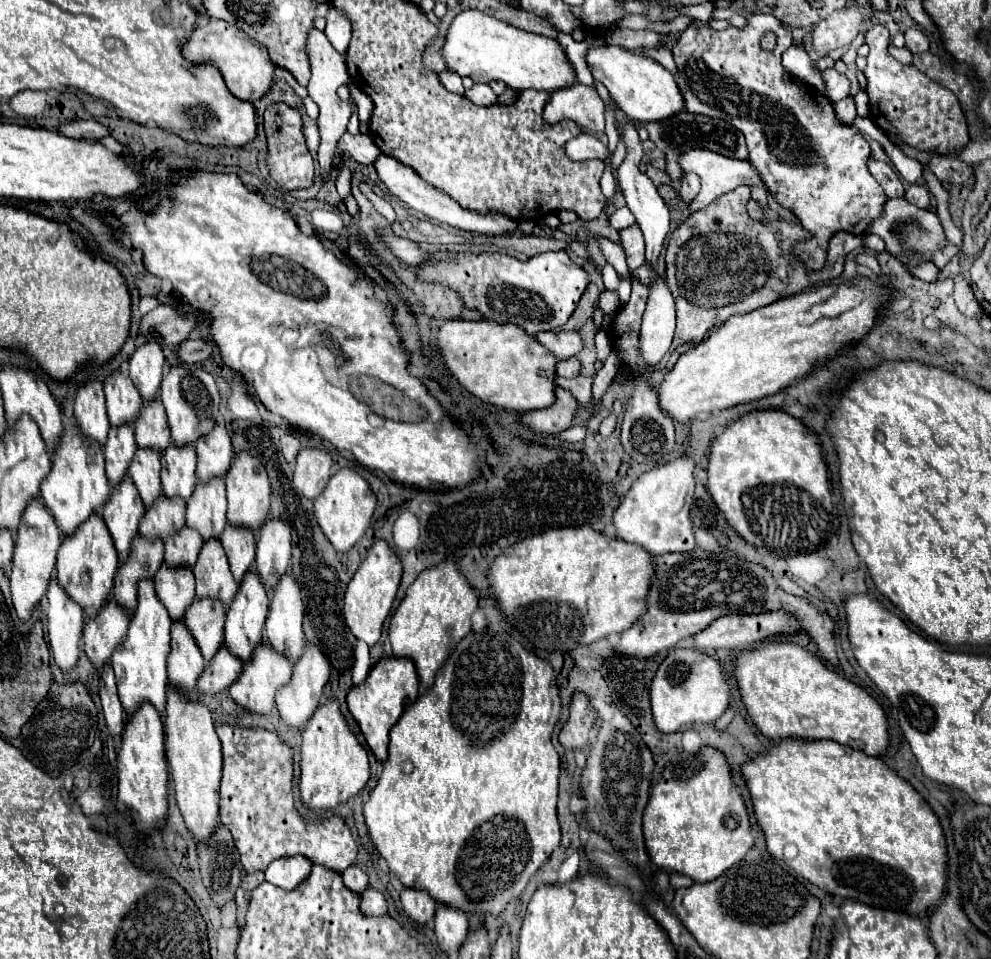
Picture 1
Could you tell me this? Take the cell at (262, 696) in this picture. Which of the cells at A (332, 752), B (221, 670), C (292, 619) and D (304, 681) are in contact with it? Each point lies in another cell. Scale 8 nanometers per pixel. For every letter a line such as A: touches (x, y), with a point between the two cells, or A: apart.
A: apart
B: touches (237, 678)
C: touches (278, 653)
D: touches (284, 685)

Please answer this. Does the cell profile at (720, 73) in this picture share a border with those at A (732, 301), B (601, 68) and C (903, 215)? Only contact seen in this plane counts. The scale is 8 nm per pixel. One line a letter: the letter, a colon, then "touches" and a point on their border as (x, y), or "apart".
A: touches (803, 264)
B: touches (679, 91)
C: touches (878, 217)

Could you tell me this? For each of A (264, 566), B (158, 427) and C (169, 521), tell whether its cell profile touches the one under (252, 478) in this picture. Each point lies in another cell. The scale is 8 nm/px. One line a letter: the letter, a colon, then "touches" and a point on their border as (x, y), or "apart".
A: touches (263, 525)
B: apart
C: apart

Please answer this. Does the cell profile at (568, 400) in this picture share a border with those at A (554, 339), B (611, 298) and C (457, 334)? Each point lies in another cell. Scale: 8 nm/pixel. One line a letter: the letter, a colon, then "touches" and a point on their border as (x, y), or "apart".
A: apart
B: apart
C: touches (543, 407)

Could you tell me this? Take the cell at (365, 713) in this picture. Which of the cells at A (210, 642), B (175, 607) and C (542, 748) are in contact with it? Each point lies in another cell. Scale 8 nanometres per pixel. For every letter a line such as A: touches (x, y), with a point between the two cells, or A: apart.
A: apart
B: apart
C: touches (395, 724)

